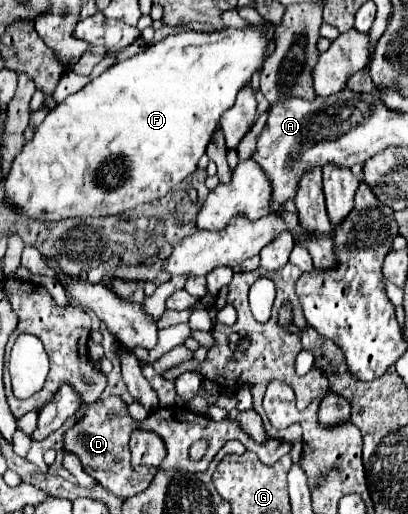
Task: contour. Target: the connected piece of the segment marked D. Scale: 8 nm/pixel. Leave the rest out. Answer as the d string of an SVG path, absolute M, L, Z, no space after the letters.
M109 396L105 400L99 400L95 404L91 404L85 412L85 416L65 432L65 448L75 452L81 462L83 462L83 470L95 478L97 482L101 482L105 488L109 488L111 492L115 492L121 498L131 498L139 492L143 492L153 476L155 476L155 468L151 466L133 466L131 464L131 452L129 452L129 434L131 429L131 416L125 412L123 400L119 396Z

